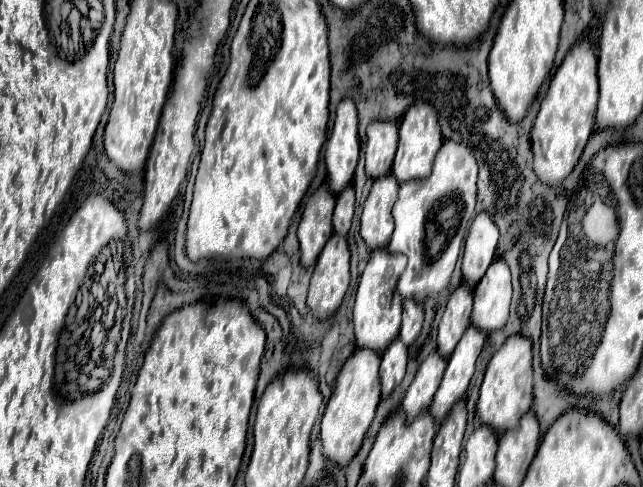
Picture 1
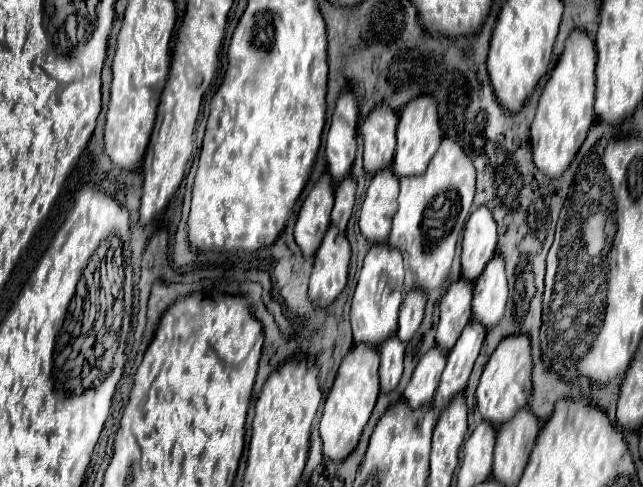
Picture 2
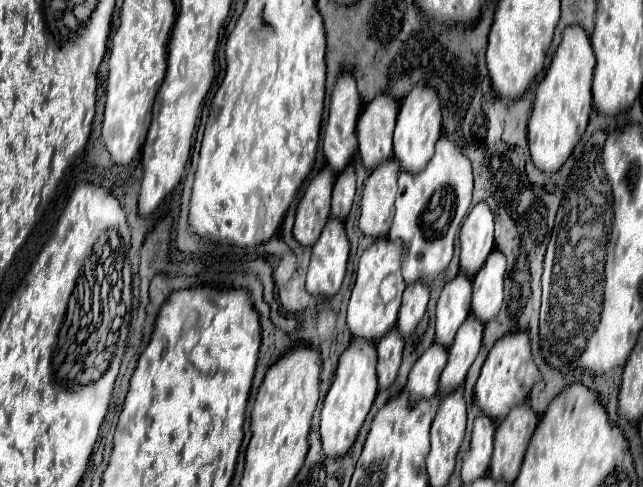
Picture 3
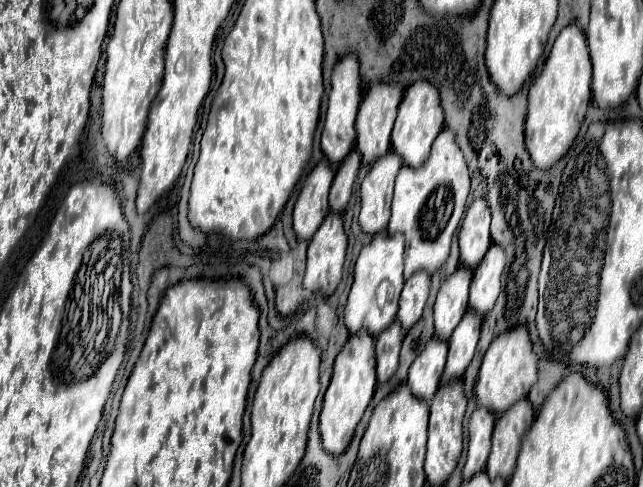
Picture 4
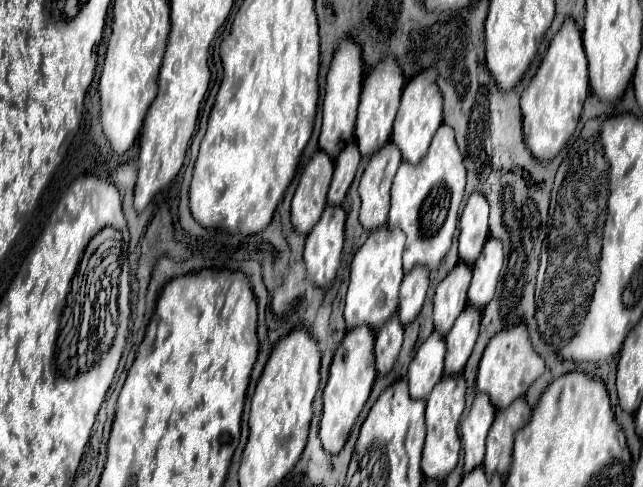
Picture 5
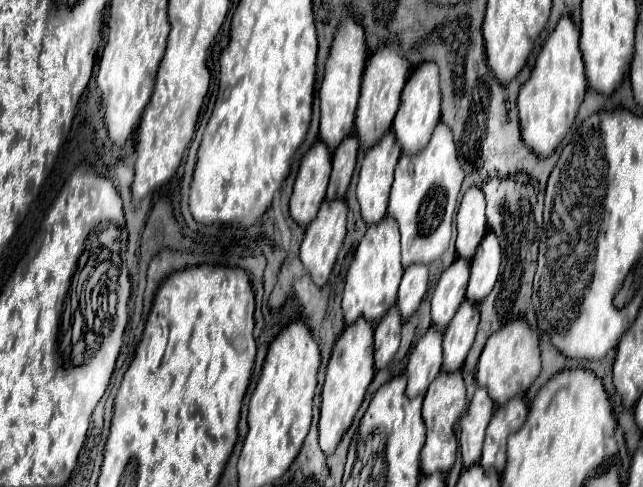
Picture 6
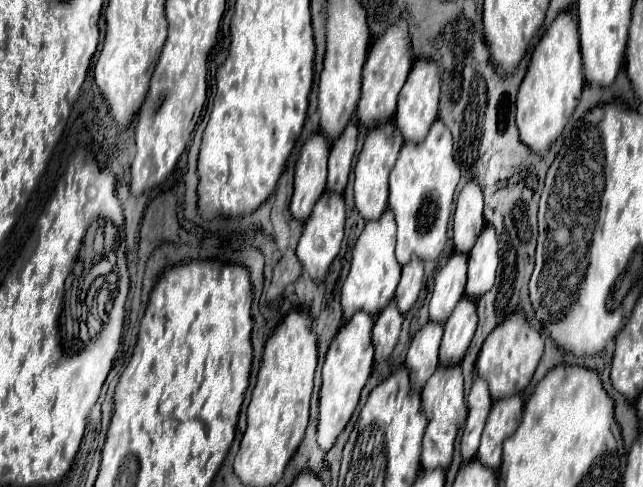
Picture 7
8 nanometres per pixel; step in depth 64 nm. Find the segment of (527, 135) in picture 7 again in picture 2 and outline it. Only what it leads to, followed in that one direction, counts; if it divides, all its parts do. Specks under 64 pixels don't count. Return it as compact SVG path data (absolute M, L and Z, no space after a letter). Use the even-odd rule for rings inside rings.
M572 30L564 44L564 52L560 54L548 82L542 88L536 116L530 126L534 166L550 178L558 178L570 166L586 138L590 124L594 122L594 68L594 42L584 30Z

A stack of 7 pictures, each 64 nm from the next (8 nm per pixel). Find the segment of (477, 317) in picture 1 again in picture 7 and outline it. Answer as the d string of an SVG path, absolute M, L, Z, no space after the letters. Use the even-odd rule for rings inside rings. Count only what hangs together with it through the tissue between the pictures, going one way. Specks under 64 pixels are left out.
M490 224L480 232L480 240L476 240L472 252L468 252L468 282L466 296L478 298L488 292L494 284L498 268L498 244L494 236L494 228Z

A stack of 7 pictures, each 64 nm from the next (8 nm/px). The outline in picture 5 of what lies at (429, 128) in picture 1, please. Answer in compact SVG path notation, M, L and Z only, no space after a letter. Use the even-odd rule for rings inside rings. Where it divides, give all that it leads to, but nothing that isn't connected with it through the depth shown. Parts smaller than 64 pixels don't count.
M426 68L424 72L414 76L402 92L402 104L392 130L392 142L400 148L402 158L406 162L418 164L418 160L426 154L430 140L440 124L442 124L442 96L436 84L436 68Z

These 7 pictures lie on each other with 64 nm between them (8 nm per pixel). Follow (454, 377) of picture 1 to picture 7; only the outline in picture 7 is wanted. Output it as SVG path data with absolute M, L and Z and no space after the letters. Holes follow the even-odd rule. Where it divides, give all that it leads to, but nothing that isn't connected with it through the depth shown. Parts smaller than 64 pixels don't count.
M464 296L454 312L444 322L444 336L440 344L440 364L456 364L464 358L464 352L476 330L476 302Z

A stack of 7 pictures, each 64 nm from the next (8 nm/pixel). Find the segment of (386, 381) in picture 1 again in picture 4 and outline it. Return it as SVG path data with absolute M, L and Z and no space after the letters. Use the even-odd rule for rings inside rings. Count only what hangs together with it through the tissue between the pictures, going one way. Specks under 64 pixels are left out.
M394 320L380 336L376 336L378 382L386 382L396 372L402 338L404 338L404 328L398 320Z

